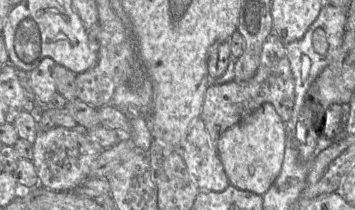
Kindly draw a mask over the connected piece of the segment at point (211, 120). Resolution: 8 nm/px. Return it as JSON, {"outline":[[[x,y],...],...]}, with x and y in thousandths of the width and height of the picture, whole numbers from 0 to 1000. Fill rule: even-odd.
{"outline":[[[763,157],[741,205],[730,314],[704,381],[687,390],[656,381],[623,405],[594,400],[583,419],[563,562],[577,590],[600,705],[611,714],[617,662],[645,610],[679,581],[744,490],[766,495],[794,576],[808,586],[828,510],[828,410],[803,214]]]}

